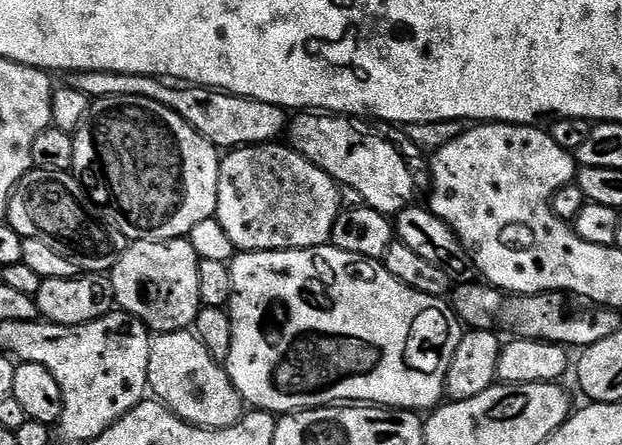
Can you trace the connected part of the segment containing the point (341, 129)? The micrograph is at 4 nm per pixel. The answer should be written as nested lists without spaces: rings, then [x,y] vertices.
[[[299,113],[299,115],[290,120],[289,123],[289,138],[290,146],[294,147],[296,151],[301,152],[305,158],[309,161],[313,161],[313,165],[317,165],[325,173],[329,173],[329,177],[333,177],[335,182],[342,185],[344,188],[347,187],[351,191],[356,191],[360,195],[362,202],[366,206],[371,207],[377,213],[386,215],[388,217],[394,217],[399,214],[399,212],[405,210],[406,207],[412,206],[416,202],[415,199],[415,171],[411,168],[411,163],[407,160],[406,151],[409,151],[409,144],[407,142],[406,134],[398,126],[388,125],[386,123],[381,123],[378,121],[368,121],[363,117],[348,117],[346,115],[336,115],[334,113]]]

